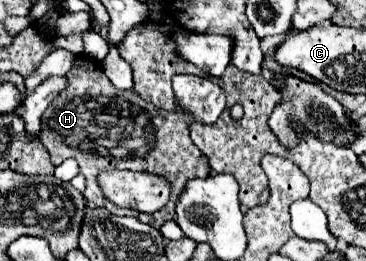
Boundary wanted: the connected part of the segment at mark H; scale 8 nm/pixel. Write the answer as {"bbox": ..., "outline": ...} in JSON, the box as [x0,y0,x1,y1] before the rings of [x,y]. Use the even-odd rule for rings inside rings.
{"bbox":[39,56,225,228],"outline":[[[79,56],[77,60],[81,62],[65,74],[67,88],[59,92],[41,116],[39,140],[47,148],[53,166],[59,166],[59,160],[67,158],[75,158],[79,162],[81,174],[87,178],[83,198],[89,206],[105,206],[117,216],[135,216],[153,228],[161,228],[167,220],[173,220],[175,196],[181,194],[187,180],[209,176],[209,164],[201,150],[191,142],[189,126],[201,118],[219,118],[225,110],[225,94],[211,80],[199,76],[175,76],[173,90],[177,108],[173,112],[165,112],[137,96],[133,90],[117,90],[105,76],[99,62],[85,56]],[[101,170],[133,170],[163,176],[171,184],[171,198],[153,214],[121,208],[103,196],[97,184]]]}

